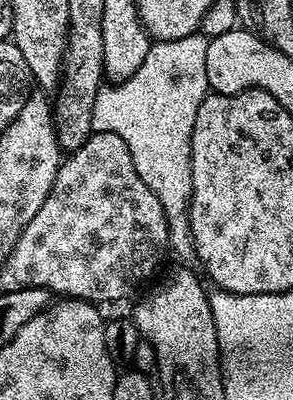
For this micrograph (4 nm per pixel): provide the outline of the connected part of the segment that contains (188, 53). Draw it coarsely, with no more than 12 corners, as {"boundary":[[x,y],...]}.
{"boundary":[[200,32],[102,84],[93,132],[126,141],[196,258],[191,135],[210,92]]}

